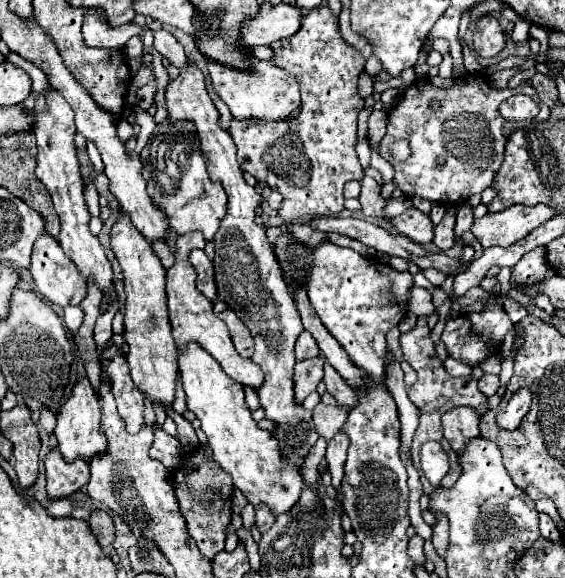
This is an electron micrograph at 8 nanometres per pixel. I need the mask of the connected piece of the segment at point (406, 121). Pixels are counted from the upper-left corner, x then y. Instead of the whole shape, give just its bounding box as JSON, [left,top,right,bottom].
[379,73,549,205]

